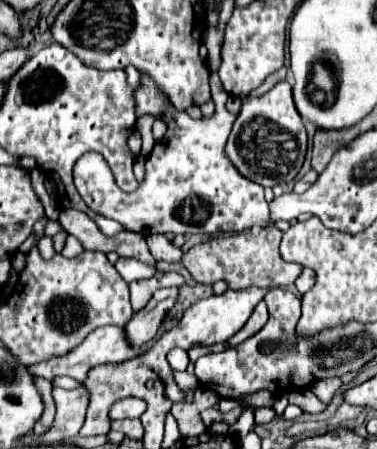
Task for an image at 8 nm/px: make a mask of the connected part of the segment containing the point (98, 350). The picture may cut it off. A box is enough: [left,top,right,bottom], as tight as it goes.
[28,325,136,381]

